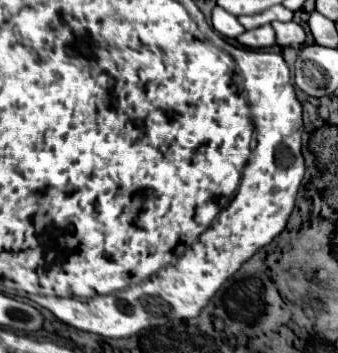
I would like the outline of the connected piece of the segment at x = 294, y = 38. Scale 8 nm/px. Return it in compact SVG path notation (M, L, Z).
M273 22L279 46L301 46L305 42L305 32L297 22Z

